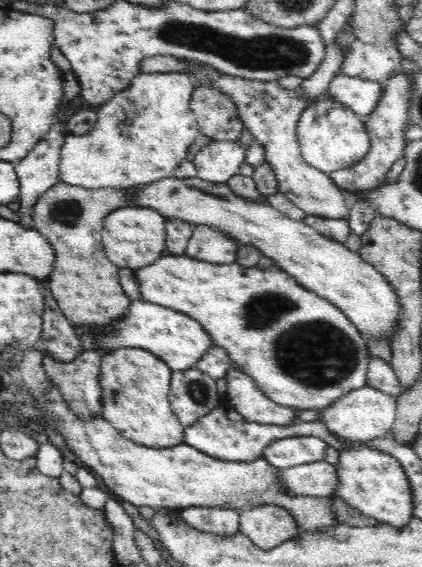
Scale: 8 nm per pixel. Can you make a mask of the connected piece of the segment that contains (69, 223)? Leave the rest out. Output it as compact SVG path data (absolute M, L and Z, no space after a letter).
M59 179L49 191L39 195L34 205L32 227L37 230L46 242L53 248L53 269L49 272L48 287L58 306L63 310L65 317L72 324L100 328L111 320L126 313L131 299L125 296L123 287L119 282L118 268L105 253L102 244L101 230L106 216L122 207L131 206L130 196L125 189L88 189L85 187L69 185Z

